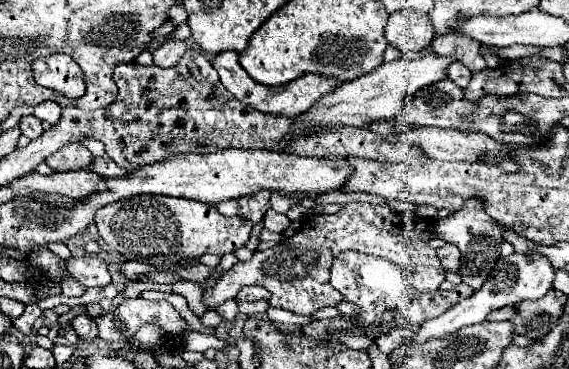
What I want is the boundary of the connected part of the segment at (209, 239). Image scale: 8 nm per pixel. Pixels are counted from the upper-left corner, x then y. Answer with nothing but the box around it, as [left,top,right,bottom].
[95,196,253,266]

